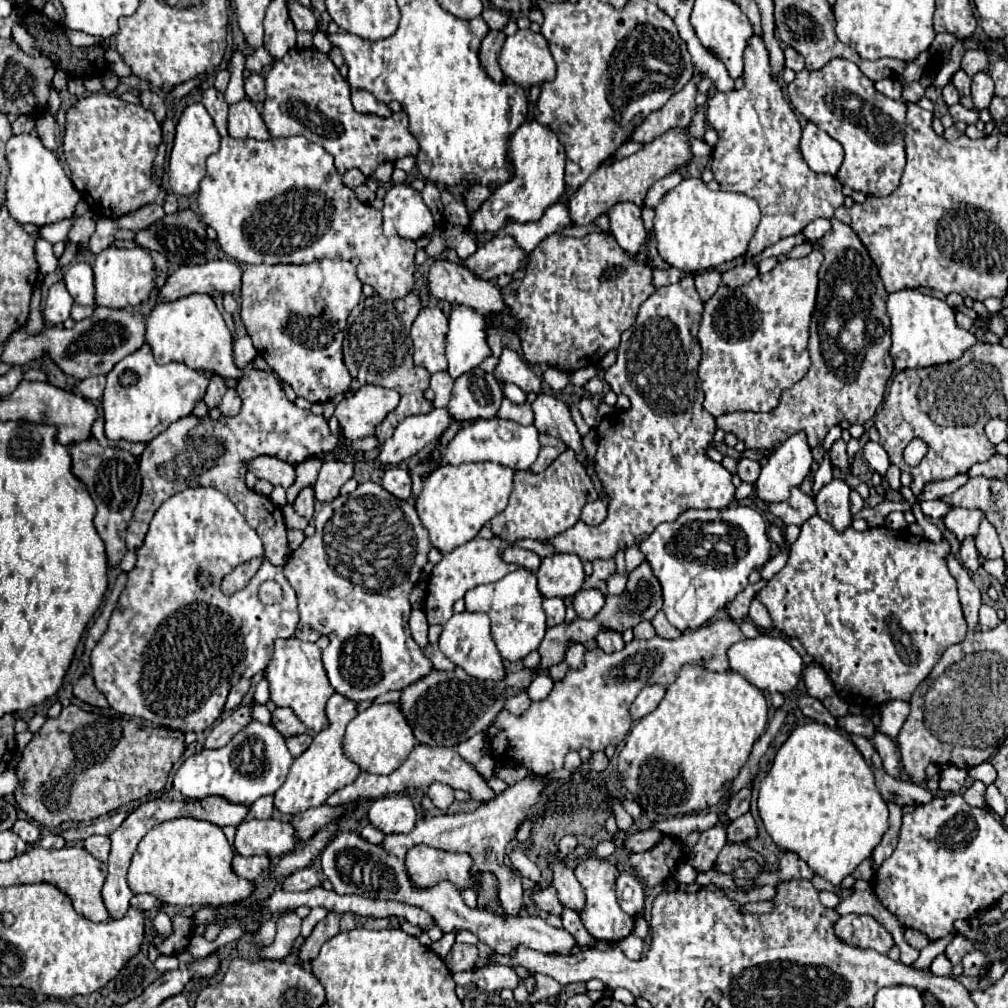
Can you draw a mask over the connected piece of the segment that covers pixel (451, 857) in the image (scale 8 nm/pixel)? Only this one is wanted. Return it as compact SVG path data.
M414 845L406 853L404 865L406 865L406 873L412 881L412 885L418 887L418 889L434 887L440 881L450 881L460 891L464 891L466 887L472 887L476 883L476 877L472 875L472 857L468 853L450 853L450 851L434 849L434 847L428 847L428 845Z

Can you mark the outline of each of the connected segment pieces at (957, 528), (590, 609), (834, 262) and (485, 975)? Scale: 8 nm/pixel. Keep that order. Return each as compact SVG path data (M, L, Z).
M956 507L956 509L952 509L944 517L944 523L946 523L946 527L950 531L956 533L956 537L960 541L964 541L968 535L976 535L978 525L980 525L982 519L984 519L984 513L980 509L962 509L962 507Z
M586 589L574 597L572 605L580 619L594 619L604 607L604 595L598 589Z
M836 217L830 219L832 229L814 243L814 249L820 249L824 253L822 267L818 271L818 297L816 307L810 321L810 371L802 381L798 381L792 389L782 391L780 403L768 411L768 413L754 413L754 411L736 411L728 415L720 415L716 419L718 427L726 433L734 433L746 449L758 449L758 451L776 451L790 435L804 431L808 445L814 449L824 443L824 437L828 435L828 429L834 425L840 425L842 421L848 423L860 423L866 425L878 405L882 403L888 379L892 377L892 359L890 359L890 319L884 307L884 299L888 297L884 283L876 271L876 265L872 263L866 247L854 233L854 229Z
M486 965L474 973L472 971L460 971L454 975L456 985L466 985L470 981L474 981L478 989L482 989L482 991L516 989L520 985L520 981L524 981L528 993L532 993L534 985L536 985L536 979L532 973L526 979L520 979L520 975L512 967L504 967L504 965L494 965L494 967Z

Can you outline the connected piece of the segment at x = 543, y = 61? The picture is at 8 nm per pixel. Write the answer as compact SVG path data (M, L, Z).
M530 29L508 37L498 61L504 75L522 89L542 85L556 77L556 63L550 55L548 41L542 33Z

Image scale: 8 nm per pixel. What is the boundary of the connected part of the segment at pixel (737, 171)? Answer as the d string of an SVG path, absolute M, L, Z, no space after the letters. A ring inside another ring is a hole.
M752 35L748 39L746 51L744 51L744 81L746 85L740 91L730 91L730 93L716 93L708 99L706 115L712 127L718 131L720 141L714 147L712 155L712 171L714 179L720 183L722 191L736 191L744 193L752 199L756 199L760 211L762 211L762 221L758 225L758 237L754 235L748 247L748 255L758 255L766 247L774 245L776 241L800 233L810 221L818 217L830 219L834 211L844 203L842 195L842 183L826 173L816 173L812 171L804 157L800 155L798 141L800 141L800 123L788 105L788 101L782 95L782 89L778 81L772 79L772 73L768 71L768 51L760 35Z

